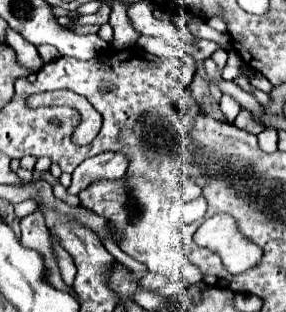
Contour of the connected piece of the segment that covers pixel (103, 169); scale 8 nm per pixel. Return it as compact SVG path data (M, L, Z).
M103 152L99 156L87 158L73 172L73 184L67 188L69 194L79 194L83 186L95 182L95 178L121 178L127 172L129 160L123 152Z

